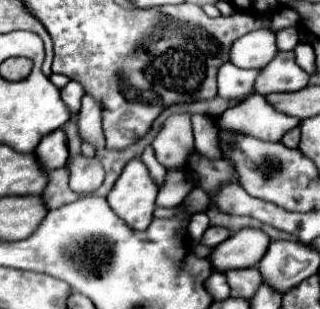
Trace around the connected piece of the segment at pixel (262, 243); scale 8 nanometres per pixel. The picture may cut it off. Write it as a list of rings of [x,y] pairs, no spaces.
[[[243,229],[217,245],[207,259],[219,273],[225,273],[229,269],[255,267],[255,263],[263,257],[263,251],[267,251],[269,243],[271,239],[263,231]]]

